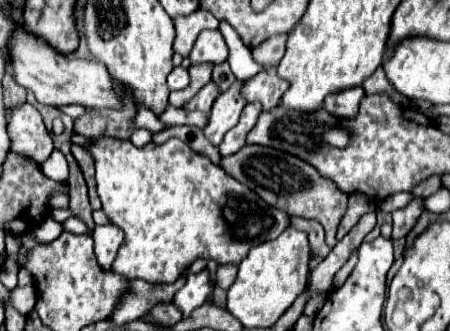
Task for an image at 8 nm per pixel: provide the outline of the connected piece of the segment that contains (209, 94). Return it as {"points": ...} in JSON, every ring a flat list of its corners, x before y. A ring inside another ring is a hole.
{"points":[[209,81,209,83,187,103,187,111,203,111,203,113,209,113,213,101,217,99,217,95,219,95,217,85,215,85,213,81]]}

